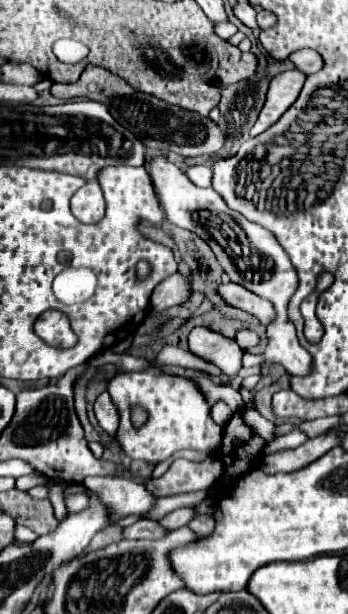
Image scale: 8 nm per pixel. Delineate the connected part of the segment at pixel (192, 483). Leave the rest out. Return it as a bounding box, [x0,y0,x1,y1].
[144,455,222,497]

